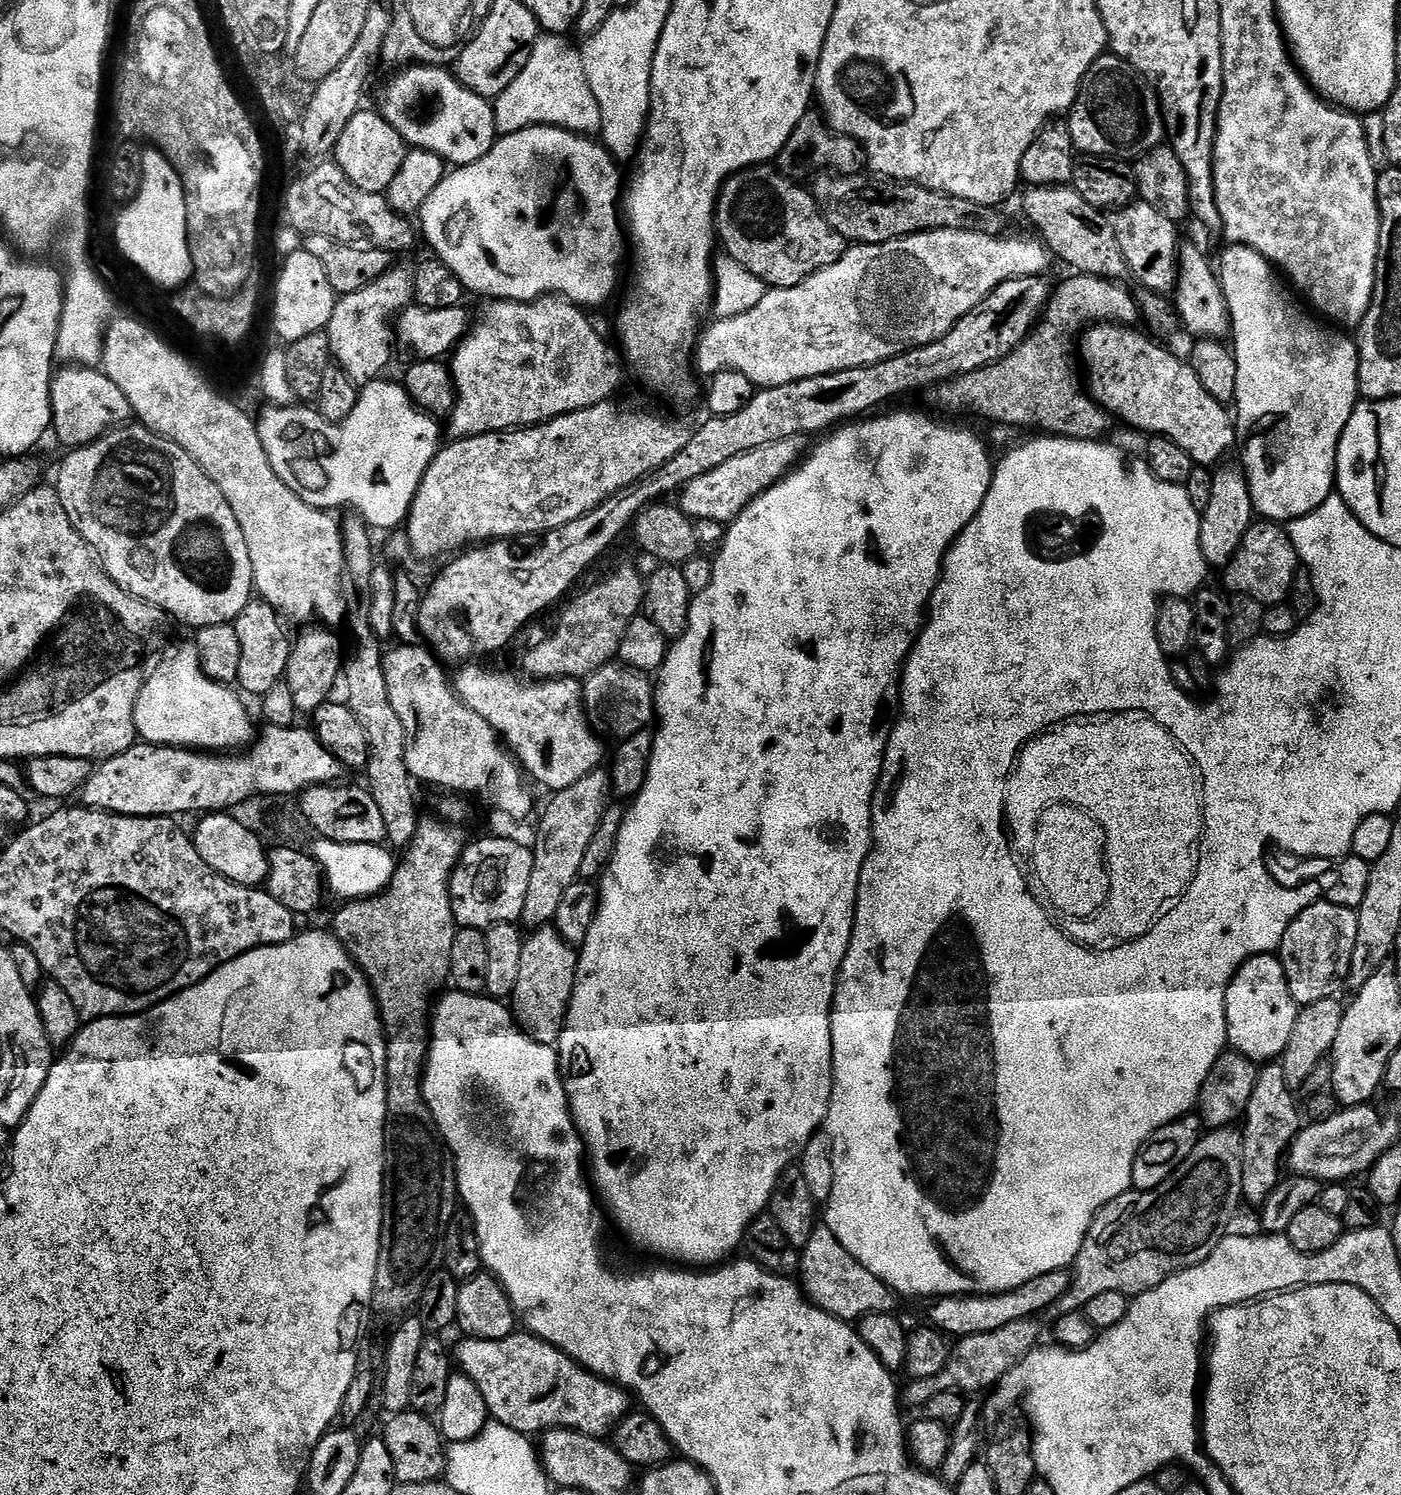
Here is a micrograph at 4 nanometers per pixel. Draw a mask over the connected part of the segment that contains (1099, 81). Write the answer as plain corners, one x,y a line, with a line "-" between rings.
1099,56
1084,76
1072,111
1066,116
1073,149
1085,152
1088,158
1105,156
1108,160
1135,162
1153,148
1161,147
1166,140
1166,129
1160,101
1155,91
1143,83
1147,84
1133,75
1119,56

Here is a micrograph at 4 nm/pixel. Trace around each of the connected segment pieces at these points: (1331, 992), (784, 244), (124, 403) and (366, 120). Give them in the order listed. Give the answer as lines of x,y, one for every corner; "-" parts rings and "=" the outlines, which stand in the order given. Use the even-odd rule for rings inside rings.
1327,902
1311,904
1294,918
1294,922
1290,922
1278,949
1278,959
1297,1005
1322,1002
1322,998
1336,996
1339,988
1345,987
1357,938
1356,912
=
753,166
735,176
729,176
716,199
716,234
723,251
738,266
746,266
768,288
798,286
820,268
827,267
834,259
832,240
834,233
819,208
816,199
807,187
799,188
795,179
772,166
=
68,366
65,372
55,373
51,389
51,431
65,444
65,449
75,450
93,444
117,428
123,428
133,419
130,402
122,390
103,371
93,367
=
358,111
349,120
349,125
338,139
334,162
354,186
364,192
387,193
394,174
402,166
406,155
406,145
402,137
387,123
377,111
-
375,112
375,113
374,113

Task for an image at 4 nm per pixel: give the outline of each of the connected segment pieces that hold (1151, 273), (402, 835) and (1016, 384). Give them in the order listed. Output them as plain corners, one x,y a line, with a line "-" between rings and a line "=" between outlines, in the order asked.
1133,202
1126,208
1119,209
1116,216
1116,236
1114,232
1114,244
1120,247
1120,252
1124,255
1124,264
1132,271
1132,276
1141,284
1148,288
1152,294
1168,294
1176,287
1178,273
1178,247
1176,248
1176,228
1173,221
1162,218
1156,210
1149,204
1143,202
=
360,622
357,626
356,636
356,645
353,646
348,661
343,661
342,664
342,686
344,684
344,692
348,695
346,697
348,709
352,711
354,718
358,718
362,730
366,730
368,793
378,805
382,822
386,822
387,843
389,845
392,843
397,850
403,850
412,841
418,823
416,802
412,798
414,779
409,775
407,766
404,764
405,733
402,722
399,721
387,698
386,678
381,668
381,641
370,634
370,629
364,622
=
1072,274
1069,280
1064,280
1053,287
1048,303
1042,309
1035,328
1029,332
1024,343
1018,345
1010,355
986,366
982,370
974,370
970,374
962,374
958,378
941,384
935,389
936,400
948,412
973,412
984,420
993,420
996,424
1009,424
1012,428
1037,428
1037,433
1047,434
1052,438
1067,438
1070,440
1099,441
1100,436
1108,428
1109,413
1089,395
1076,392
1076,384
1072,381
1072,368
1068,365
1068,343
1076,331
1087,329
1098,324
1114,324
1117,326
1132,326
1138,320
1138,304
1132,301
1132,296
1120,284
1115,284
1112,278
1090,276
1087,274

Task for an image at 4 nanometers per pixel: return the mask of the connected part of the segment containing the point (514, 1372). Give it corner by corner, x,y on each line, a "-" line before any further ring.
513,1334
501,1340
464,1338
461,1339
456,1352
454,1348
455,1363
459,1371
472,1379
474,1386
481,1392
482,1398
485,1399
487,1415
502,1426
529,1438
535,1437
535,1432
543,1434
553,1428
569,1428
571,1432
580,1432
581,1435
592,1436
595,1440
611,1437
617,1426
629,1415
628,1407
634,1404
633,1397
611,1379
601,1378
577,1364
556,1345
547,1344
539,1336
520,1335

